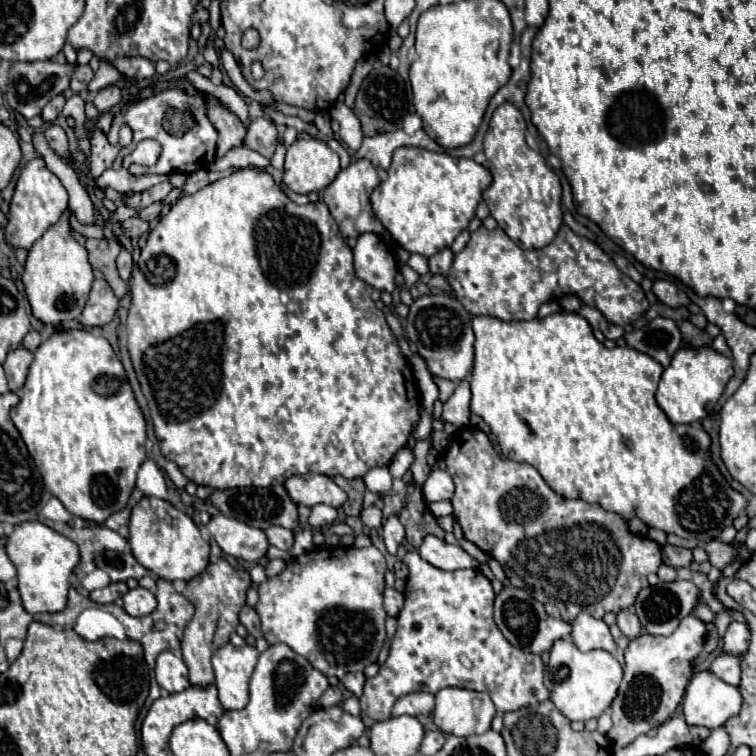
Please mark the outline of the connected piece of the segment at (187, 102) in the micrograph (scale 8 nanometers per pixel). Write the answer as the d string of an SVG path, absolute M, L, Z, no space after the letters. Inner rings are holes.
M174 88L170 92L156 92L148 98L144 98L138 104L132 104L124 114L116 114L112 120L110 130L106 132L108 142L118 142L118 130L122 124L128 124L134 132L134 142L124 148L122 152L118 152L112 168L120 170L124 156L130 154L136 144L140 140L146 138L156 138L162 144L162 156L158 160L156 166L146 168L146 166L136 166L130 164L128 172L134 176L140 174L170 174L170 172L182 172L182 174L192 174L200 168L208 168L214 162L214 152L216 152L216 140L218 140L218 132L214 132L214 126L210 124L210 120L206 120L206 112L202 112L202 100L198 100L196 96L182 96L182 92L174 92Z

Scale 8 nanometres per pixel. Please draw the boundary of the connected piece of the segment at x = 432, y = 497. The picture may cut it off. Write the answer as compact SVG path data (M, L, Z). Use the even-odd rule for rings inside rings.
M434 468L424 484L424 498L428 502L440 502L440 500L450 500L452 494L454 494L452 476L446 470Z

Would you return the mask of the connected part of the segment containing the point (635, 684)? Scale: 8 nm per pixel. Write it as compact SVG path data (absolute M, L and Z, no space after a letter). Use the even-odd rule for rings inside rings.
M694 614L686 616L670 636L644 634L634 638L624 652L624 680L620 682L618 696L608 708L614 728L608 738L614 748L624 748L634 742L636 736L646 734L652 728L664 724L680 704L686 684L692 676L692 662L702 652L706 642L706 626Z

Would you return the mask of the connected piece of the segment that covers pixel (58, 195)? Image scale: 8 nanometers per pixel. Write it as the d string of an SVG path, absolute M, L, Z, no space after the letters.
M42 158L30 160L18 174L18 182L14 188L14 196L10 202L10 212L8 212L8 224L4 226L4 236L6 242L12 244L14 248L24 248L30 250L32 244L44 236L44 232L56 224L62 216L62 212L68 208L68 192L54 176Z

